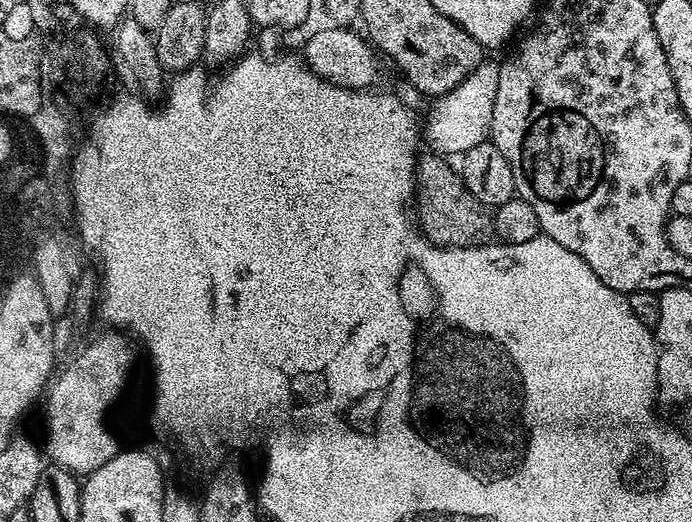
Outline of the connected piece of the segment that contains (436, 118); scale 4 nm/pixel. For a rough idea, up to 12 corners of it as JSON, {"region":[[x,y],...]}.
{"region":[[485,59],[431,101],[433,153],[456,158],[489,139],[500,64]]}

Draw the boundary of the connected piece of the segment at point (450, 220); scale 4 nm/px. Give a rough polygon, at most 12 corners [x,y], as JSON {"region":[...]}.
{"region":[[421,155],[418,227],[440,248],[483,248],[492,216],[459,171]]}

